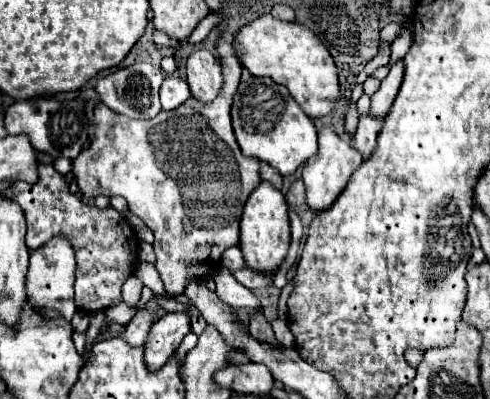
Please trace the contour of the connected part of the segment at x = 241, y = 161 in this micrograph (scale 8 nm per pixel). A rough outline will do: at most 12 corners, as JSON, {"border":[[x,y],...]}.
{"border":[[232,33],[154,119],[94,107],[84,197],[152,229],[168,295],[218,271],[260,183],[230,105]]}

